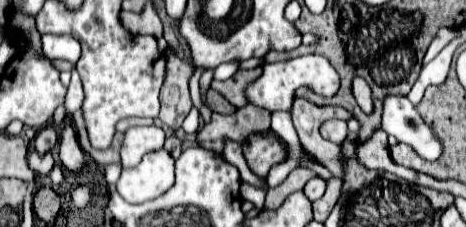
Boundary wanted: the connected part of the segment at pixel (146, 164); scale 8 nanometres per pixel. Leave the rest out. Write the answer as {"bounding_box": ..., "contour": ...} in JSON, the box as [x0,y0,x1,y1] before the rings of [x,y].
{"bounding_box":[116,149,174,203],"contour":[[[160,149],[142,157],[134,169],[124,169],[116,187],[128,203],[146,203],[164,195],[174,185],[174,159]]]}

